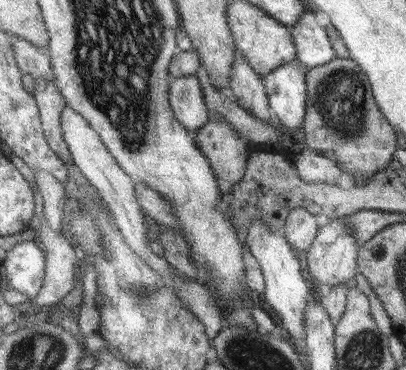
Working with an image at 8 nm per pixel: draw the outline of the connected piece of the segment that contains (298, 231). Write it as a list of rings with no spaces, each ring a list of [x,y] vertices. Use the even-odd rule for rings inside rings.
[[[299,207],[299,209],[293,209],[289,213],[289,219],[287,219],[287,227],[285,227],[285,237],[289,239],[289,243],[295,247],[295,249],[303,249],[303,251],[311,251],[317,235],[319,235],[319,225],[317,225],[317,217]]]

